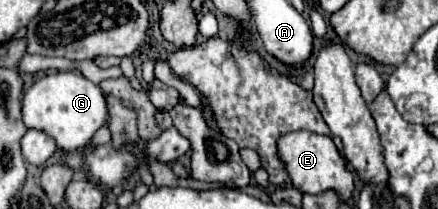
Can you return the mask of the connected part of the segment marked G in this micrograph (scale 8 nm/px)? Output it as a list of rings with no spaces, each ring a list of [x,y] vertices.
[[[52,72],[38,78],[22,98],[22,120],[26,128],[36,128],[52,136],[62,150],[82,148],[92,134],[106,124],[108,108],[100,88],[80,72]]]

